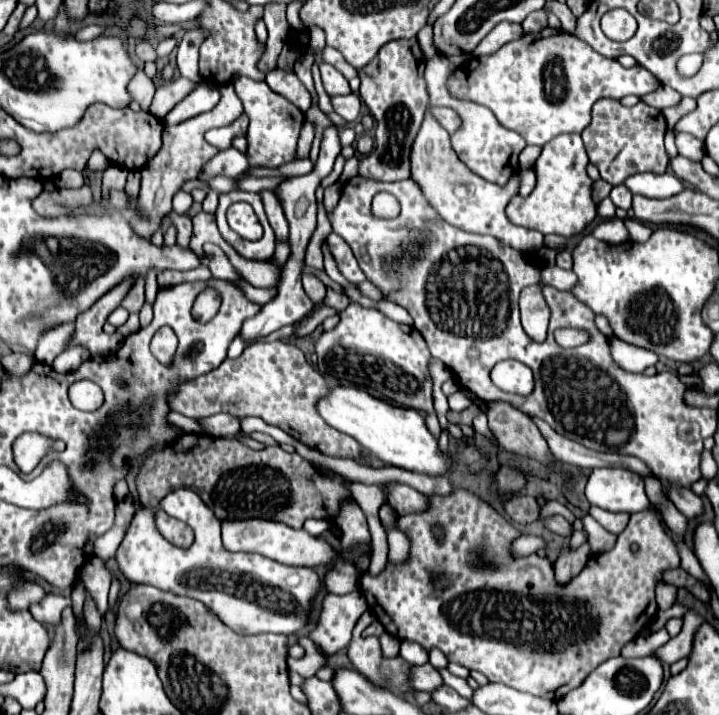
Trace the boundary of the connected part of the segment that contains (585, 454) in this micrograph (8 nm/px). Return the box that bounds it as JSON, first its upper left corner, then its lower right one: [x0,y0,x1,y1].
[534,419,650,475]

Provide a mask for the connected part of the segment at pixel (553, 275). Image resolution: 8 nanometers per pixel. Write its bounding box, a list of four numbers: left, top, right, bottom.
[540,267,576,291]

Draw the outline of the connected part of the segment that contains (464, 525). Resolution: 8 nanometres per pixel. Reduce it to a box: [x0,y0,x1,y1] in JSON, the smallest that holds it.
[360,489,680,699]

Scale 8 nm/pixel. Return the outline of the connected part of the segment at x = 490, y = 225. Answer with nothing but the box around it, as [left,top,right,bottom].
[410,105,544,251]

